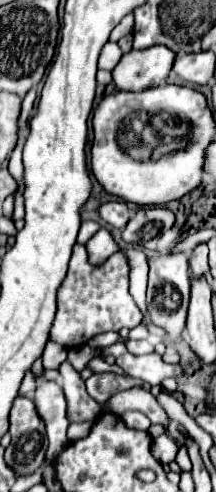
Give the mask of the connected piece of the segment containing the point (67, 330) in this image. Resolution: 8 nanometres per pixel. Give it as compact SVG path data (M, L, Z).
M75 245L73 247L73 255L69 261L69 271L65 275L65 281L61 283L61 289L57 289L57 317L53 319L51 325L51 339L65 345L65 347L79 347L85 345L91 337L105 333L105 331L119 331L121 327L133 329L141 323L143 313L139 311L139 307L135 305L131 293L129 293L129 261L127 255L123 251L111 255L107 259L105 265L101 267L91 267L89 259L87 259L87 251L85 245Z

